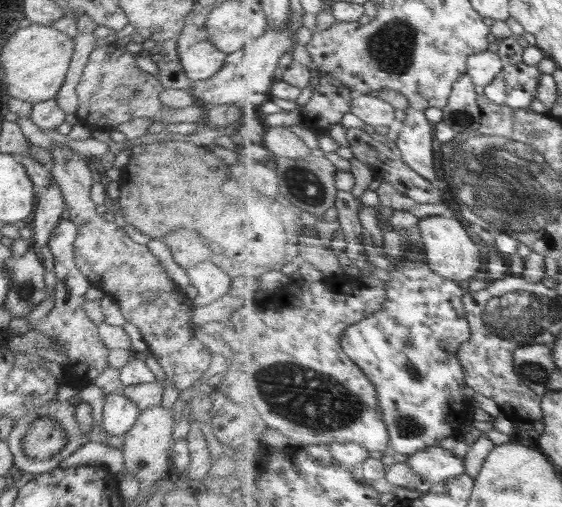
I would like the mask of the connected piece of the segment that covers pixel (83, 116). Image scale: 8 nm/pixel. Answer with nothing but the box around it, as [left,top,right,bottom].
[76,45,206,130]

